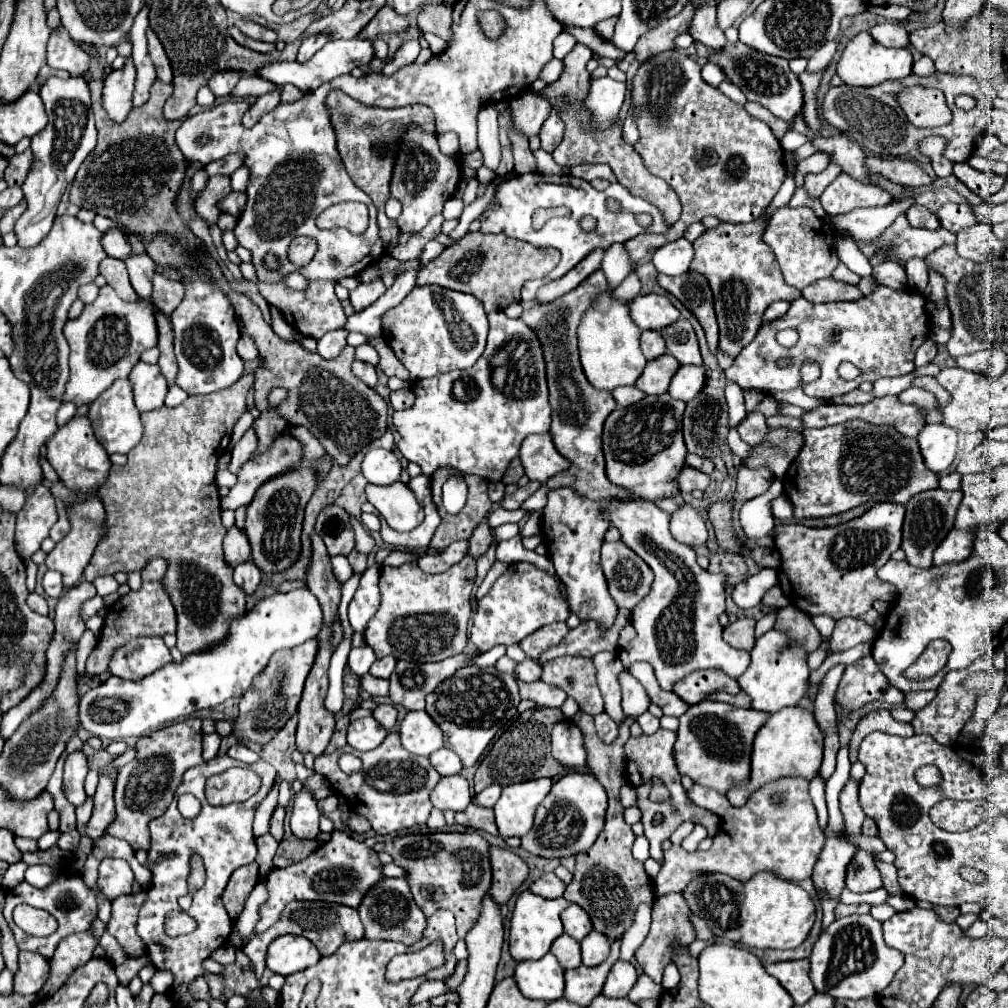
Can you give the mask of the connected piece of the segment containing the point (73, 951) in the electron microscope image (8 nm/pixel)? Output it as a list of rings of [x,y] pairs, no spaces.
[[[89,931],[75,933],[59,941],[55,955],[51,957],[51,973],[41,989],[41,995],[53,995],[79,965],[85,965],[89,959],[93,959],[93,949],[97,947],[97,943],[99,941],[91,937]]]

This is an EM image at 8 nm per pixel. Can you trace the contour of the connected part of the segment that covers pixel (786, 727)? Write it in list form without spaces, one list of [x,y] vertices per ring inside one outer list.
[[[787,707],[773,713],[767,723],[759,729],[755,743],[753,743],[753,757],[751,757],[751,779],[747,785],[733,787],[727,793],[731,805],[741,807],[755,789],[767,785],[767,781],[775,781],[779,777],[803,777],[807,781],[815,779],[823,761],[823,733],[817,727],[815,715],[803,707]]]

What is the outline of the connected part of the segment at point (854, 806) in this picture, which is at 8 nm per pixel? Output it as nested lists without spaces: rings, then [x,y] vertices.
[[[847,781],[839,801],[841,801],[841,813],[843,813],[843,819],[845,819],[847,831],[851,835],[861,835],[861,825],[863,825],[865,813],[861,809],[859,801],[857,801],[857,783]]]

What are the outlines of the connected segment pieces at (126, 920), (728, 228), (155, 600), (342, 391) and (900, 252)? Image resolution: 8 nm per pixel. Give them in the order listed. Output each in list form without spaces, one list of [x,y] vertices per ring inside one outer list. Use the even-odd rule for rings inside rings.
[[[145,893],[139,895],[123,895],[113,901],[111,907],[111,919],[107,923],[107,933],[111,933],[121,947],[131,957],[139,957],[145,953],[145,945],[139,939],[135,925],[137,925],[137,913],[145,901]]]
[[[765,215],[759,217],[759,221],[743,225],[721,223],[693,243],[695,253],[689,269],[705,275],[709,281],[719,321],[719,347],[731,355],[737,355],[755,337],[761,327],[763,311],[773,301],[795,301],[801,297],[799,289],[783,281],[771,247],[761,239],[763,233]]]
[[[151,557],[147,561],[147,565],[141,569],[141,589],[129,591],[125,597],[121,597],[119,601],[115,601],[109,607],[109,613],[105,615],[105,623],[101,629],[101,639],[87,659],[87,673],[91,673],[91,675],[109,673],[111,653],[115,649],[127,645],[127,641],[133,641],[135,637],[163,637],[167,633],[175,633],[175,629],[177,629],[175,607],[171,605],[171,597],[161,583],[165,577],[167,565],[169,565],[167,559]]]
[[[207,259],[207,267],[211,267],[211,275],[217,281],[215,285],[229,293],[235,305],[239,329],[245,335],[251,335],[261,357],[263,367],[255,371],[255,407],[259,411],[271,411],[271,405],[267,401],[271,389],[285,387],[289,389],[287,401],[275,407],[275,413],[279,413],[283,419],[287,419],[289,425],[297,427],[303,425],[309,429],[311,435],[319,439],[319,443],[325,447],[329,457],[337,465],[347,465],[353,455],[357,455],[365,445],[379,439],[387,429],[387,403],[381,395],[377,395],[375,389],[367,387],[363,381],[355,379],[351,373],[353,363],[353,347],[347,345],[339,357],[327,361],[319,353],[305,351],[299,343],[285,343],[281,341],[273,329],[263,321],[259,307],[247,299],[245,295],[235,295],[225,281],[219,265],[215,259]]]
[[[901,213],[876,240],[870,243],[856,240],[860,251],[869,259],[879,247],[891,247],[893,251],[889,253],[889,257],[892,262],[897,263],[907,262],[911,257],[925,257],[927,253],[947,243],[955,243],[955,233],[947,229],[930,231],[912,228],[905,213]]]

